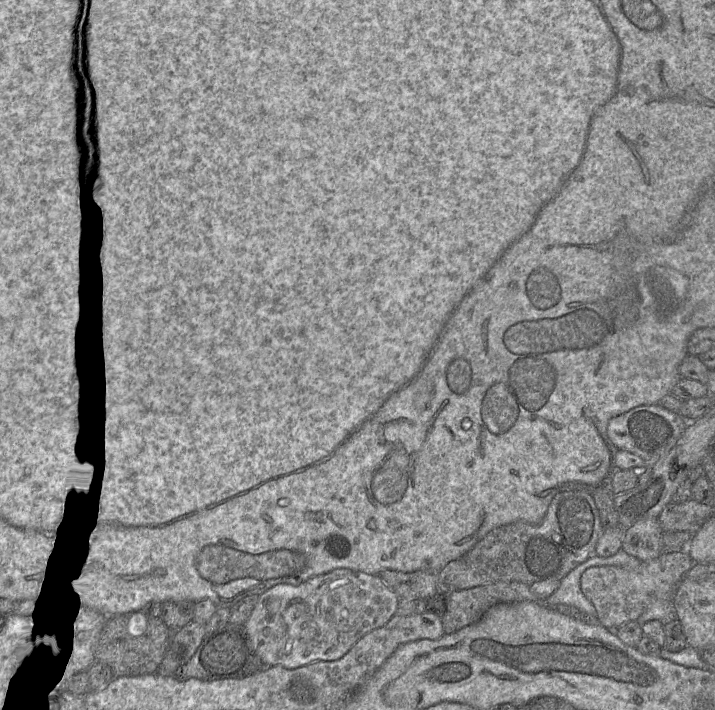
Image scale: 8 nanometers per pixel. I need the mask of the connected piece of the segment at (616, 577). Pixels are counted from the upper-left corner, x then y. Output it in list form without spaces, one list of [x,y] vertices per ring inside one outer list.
[[[663,551],[657,558],[641,561],[636,569],[617,566],[593,566],[586,569],[580,580],[583,594],[596,609],[601,625],[606,628],[619,627],[636,620],[654,599],[672,600],[676,586],[693,566],[686,551]]]

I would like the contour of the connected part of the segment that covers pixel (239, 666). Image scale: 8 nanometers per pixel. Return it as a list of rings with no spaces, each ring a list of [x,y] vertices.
[[[229,622],[211,635],[205,634],[195,654],[180,668],[177,676],[183,679],[202,680],[242,678],[258,673],[265,667],[260,657],[252,649],[244,625]]]

